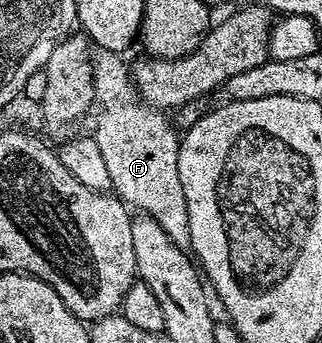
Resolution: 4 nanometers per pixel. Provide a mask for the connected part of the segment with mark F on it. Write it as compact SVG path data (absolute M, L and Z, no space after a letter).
M104 51L93 57L94 98L97 107L102 107L102 113L98 116L98 129L93 129L92 135L108 165L110 187L113 195L123 204L160 222L164 234L168 234L176 246L189 249L188 208L178 169L179 133L172 124L170 129L169 122L162 117L165 115L159 109L142 103L128 64L126 68L122 59L117 52Z

